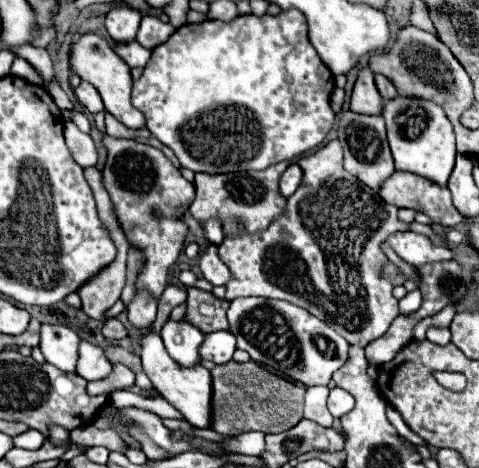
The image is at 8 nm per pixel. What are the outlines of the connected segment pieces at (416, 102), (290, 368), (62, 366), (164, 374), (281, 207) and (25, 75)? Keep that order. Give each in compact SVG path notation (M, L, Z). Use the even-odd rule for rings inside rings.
M397 96L385 102L383 118L387 122L387 140L395 158L395 168L423 176L437 186L447 186L457 152L453 126L447 120L445 112L429 100Z
M263 296L239 298L231 302L227 320L229 332L237 338L239 350L249 352L251 360L257 364L305 386L327 386L333 372L347 360L347 340L291 302L265 300Z
M41 326L41 352L45 360L63 372L75 372L79 356L79 334L67 326Z
M147 332L141 338L141 362L143 370L153 382L155 390L173 406L177 408L187 422L191 422L197 428L209 428L211 426L211 372L197 364L195 368L183 368L167 356L167 350L163 348L163 340L159 334Z
M287 162L275 164L275 166L261 170L261 172L237 172L237 174L203 174L203 172L197 172L195 174L197 198L193 200L189 214L199 224L205 224L211 218L219 220L223 224L225 236L237 236L239 234L239 228L237 228L239 220L245 224L247 234L261 232L277 216L281 216L285 212L287 198L281 196L281 192L269 188L271 180L279 180L281 174L285 172L285 168L287 168Z
M16 57L12 63L10 74L12 76L19 76L31 84L43 84L43 78L41 74L23 58Z

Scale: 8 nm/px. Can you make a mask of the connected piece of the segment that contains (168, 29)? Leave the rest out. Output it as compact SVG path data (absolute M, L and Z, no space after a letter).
M143 16L139 32L137 32L137 42L153 50L155 46L163 44L173 32L175 28L169 22L161 22L157 16Z

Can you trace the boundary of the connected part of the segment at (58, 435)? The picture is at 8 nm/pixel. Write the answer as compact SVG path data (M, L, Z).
M51 424L51 432L49 432L49 440L53 446L61 446L63 442L69 440L69 432L63 432L63 428L59 428L59 424Z

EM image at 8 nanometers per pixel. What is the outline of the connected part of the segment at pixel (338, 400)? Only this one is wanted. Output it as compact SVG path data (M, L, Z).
M333 388L331 394L329 394L329 412L335 416L335 418L341 418L343 414L351 412L355 406L355 400L353 396L349 396L347 390L343 388Z

